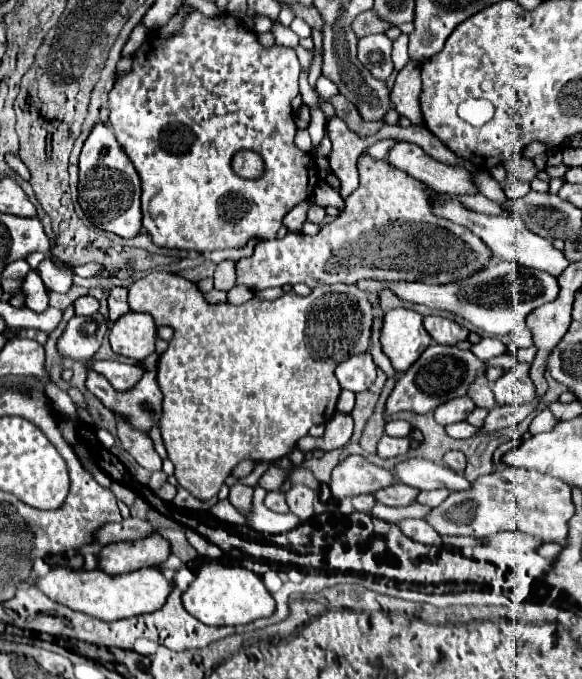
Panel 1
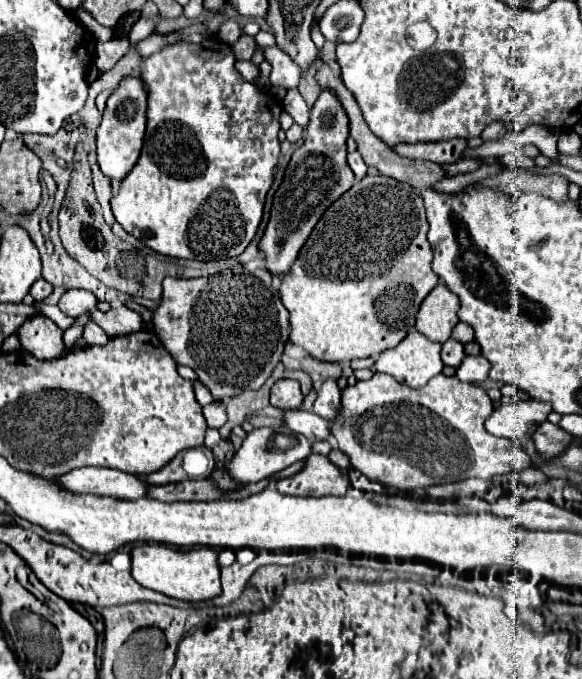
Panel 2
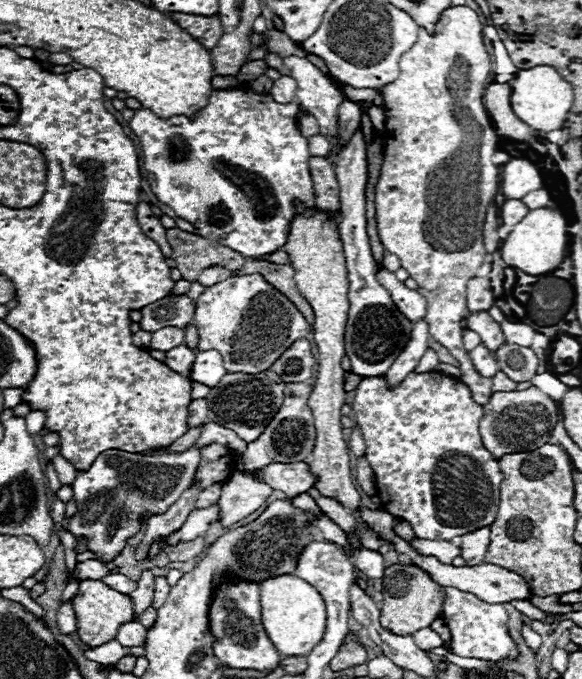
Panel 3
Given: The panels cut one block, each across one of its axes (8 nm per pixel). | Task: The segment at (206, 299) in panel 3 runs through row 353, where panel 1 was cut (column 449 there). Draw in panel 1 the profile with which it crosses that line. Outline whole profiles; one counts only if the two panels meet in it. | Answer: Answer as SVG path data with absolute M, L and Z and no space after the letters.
M362 156L358 160L360 186L344 200L346 206L336 220L324 224L316 236L306 236L300 232L290 232L282 240L260 242L250 258L238 260L238 284L254 292L304 282L310 288L320 284L356 284L362 278L372 278L380 282L426 282L426 284L450 284L474 276L486 268L494 254L488 246L466 226L454 224L448 218L436 216L432 210L434 190L410 174L390 166L386 160L372 160Z

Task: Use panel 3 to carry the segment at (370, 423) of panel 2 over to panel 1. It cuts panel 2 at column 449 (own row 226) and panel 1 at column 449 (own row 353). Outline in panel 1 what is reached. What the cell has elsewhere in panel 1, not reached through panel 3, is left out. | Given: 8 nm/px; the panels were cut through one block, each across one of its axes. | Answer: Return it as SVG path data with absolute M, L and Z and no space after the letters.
M450 450L450 452L446 452L446 454L444 454L444 462L446 462L448 468L452 468L452 470L456 470L456 472L462 472L462 470L466 468L466 456L464 456L464 452L460 452L460 450Z

